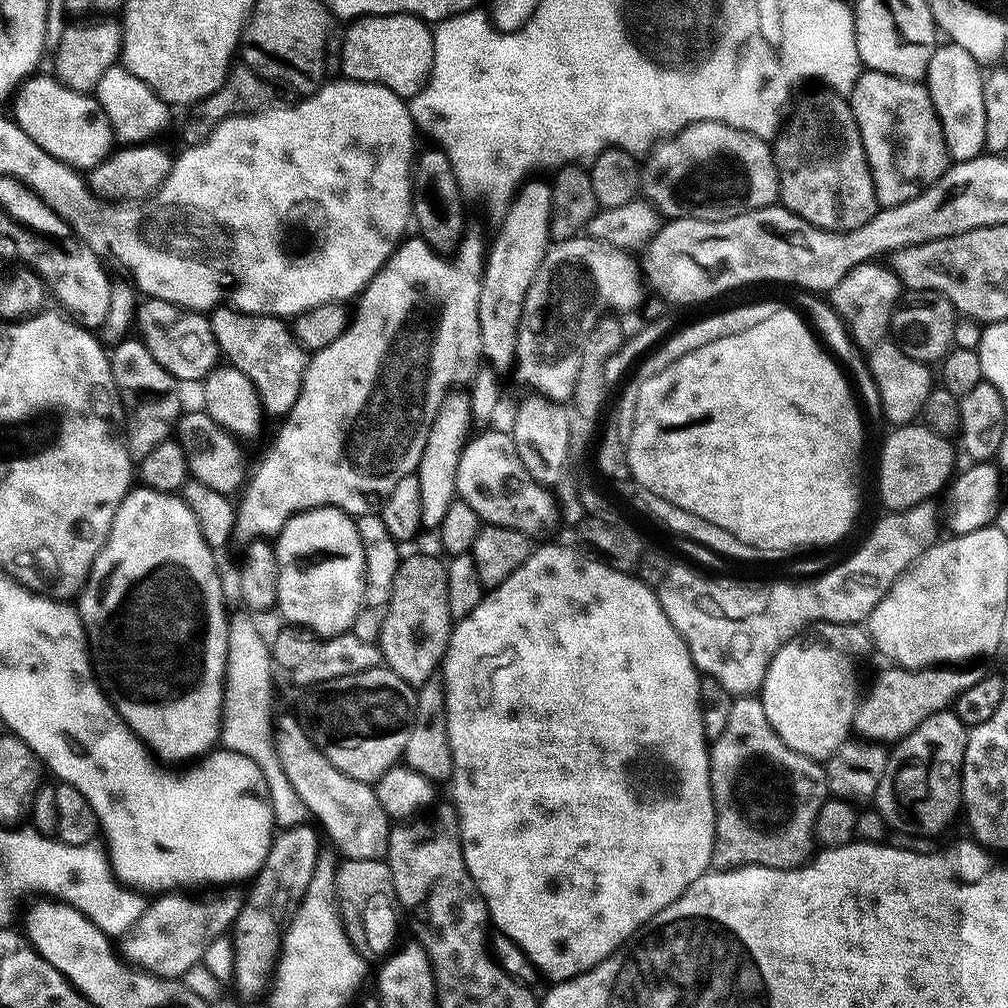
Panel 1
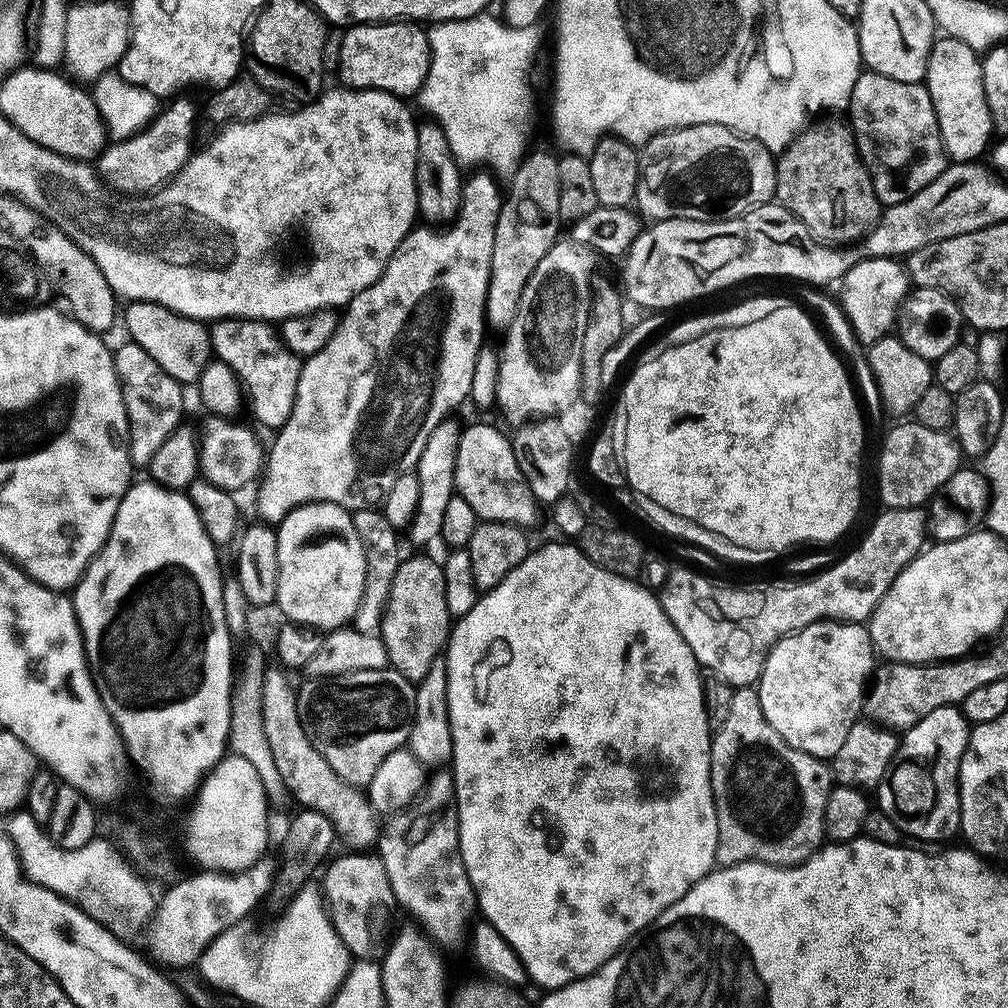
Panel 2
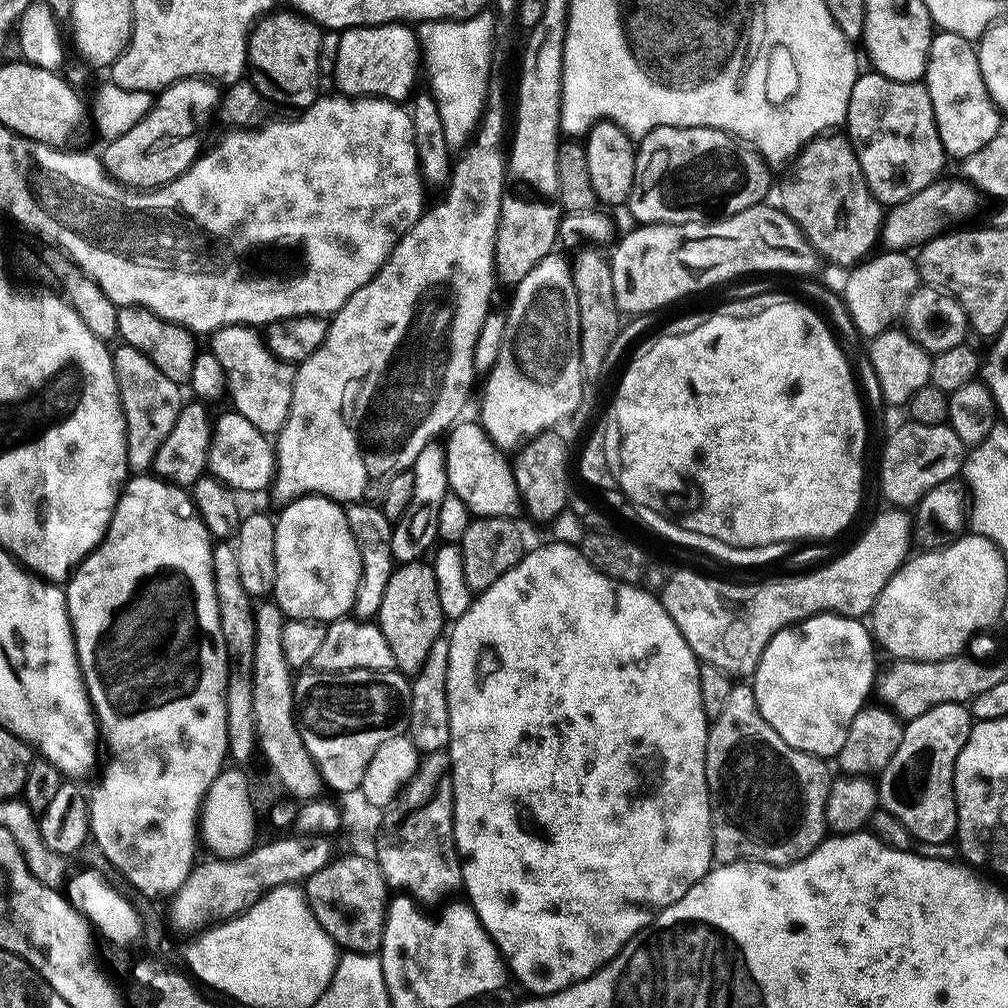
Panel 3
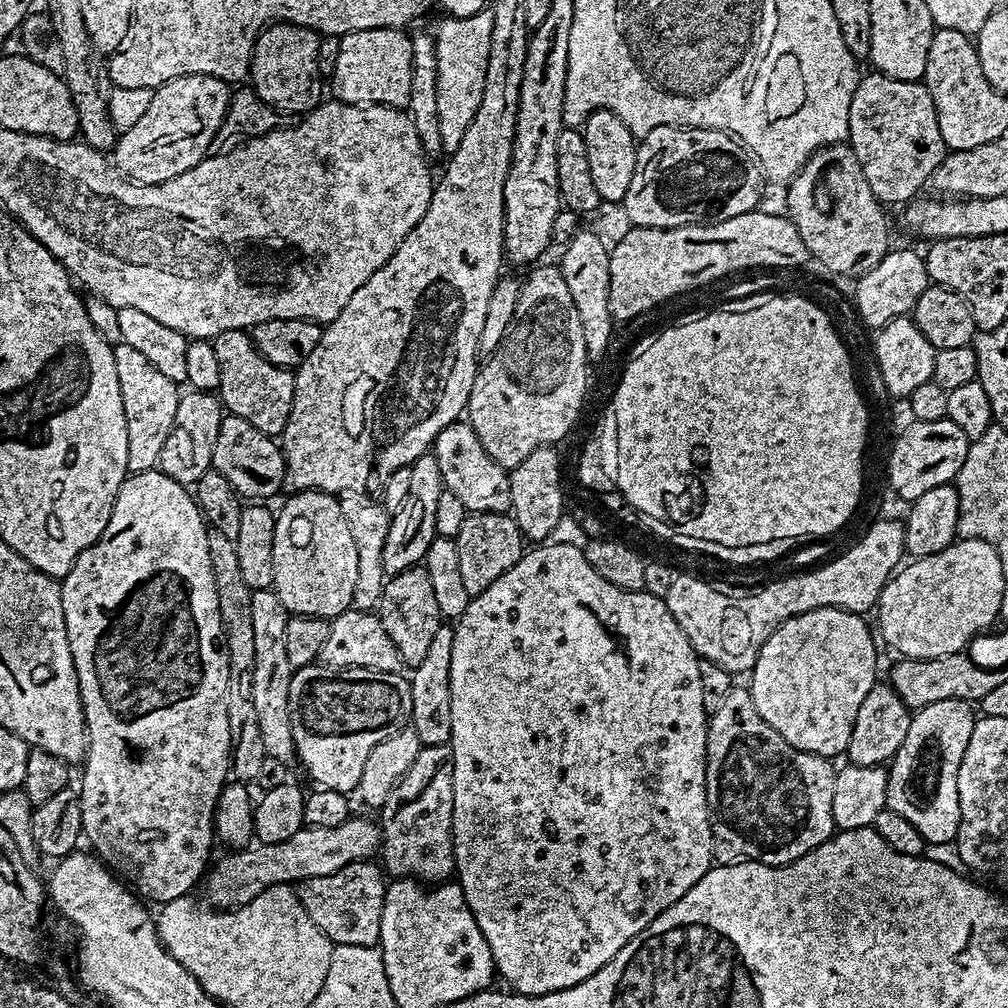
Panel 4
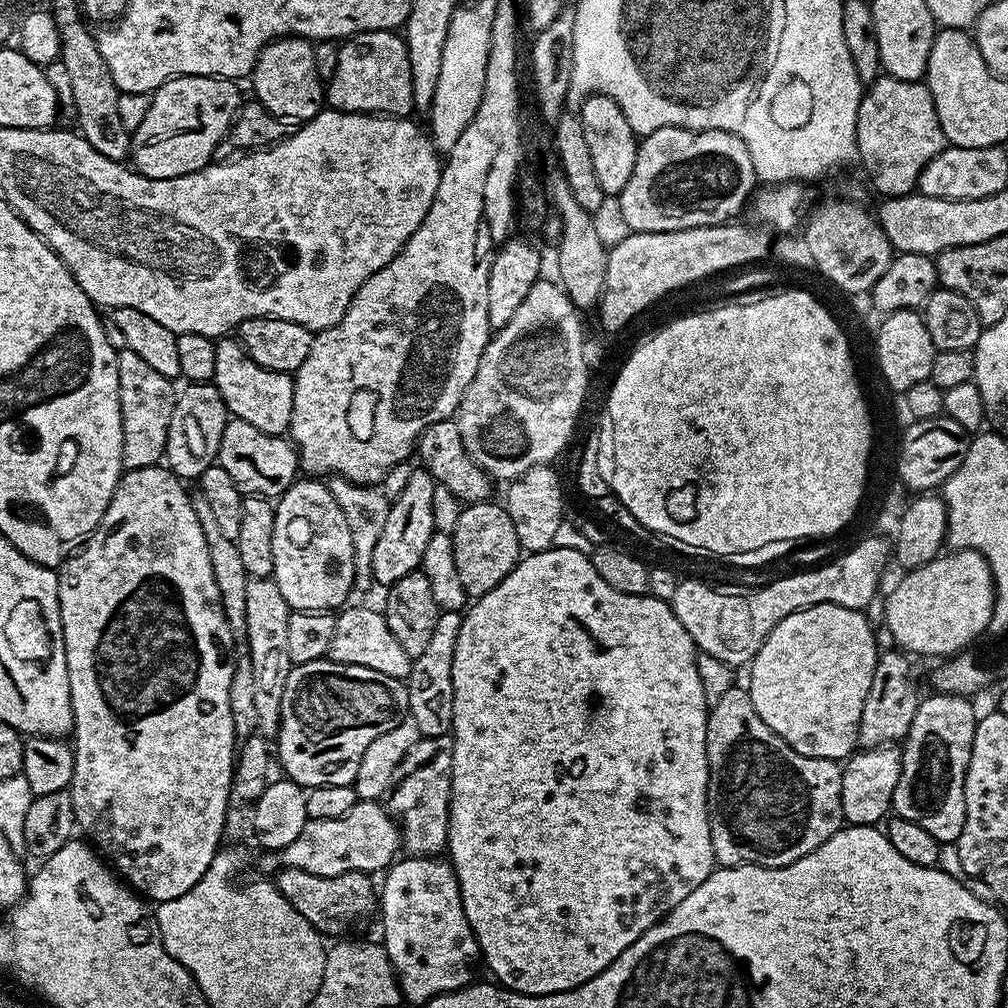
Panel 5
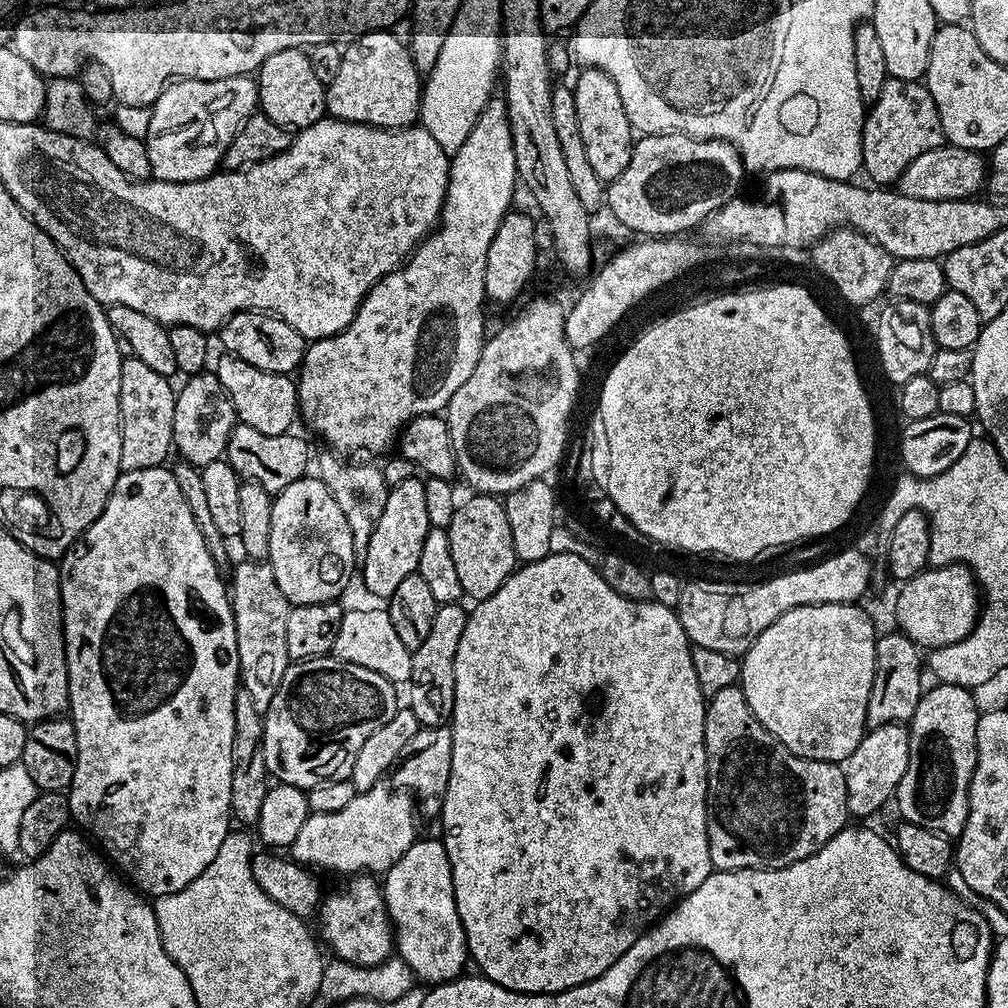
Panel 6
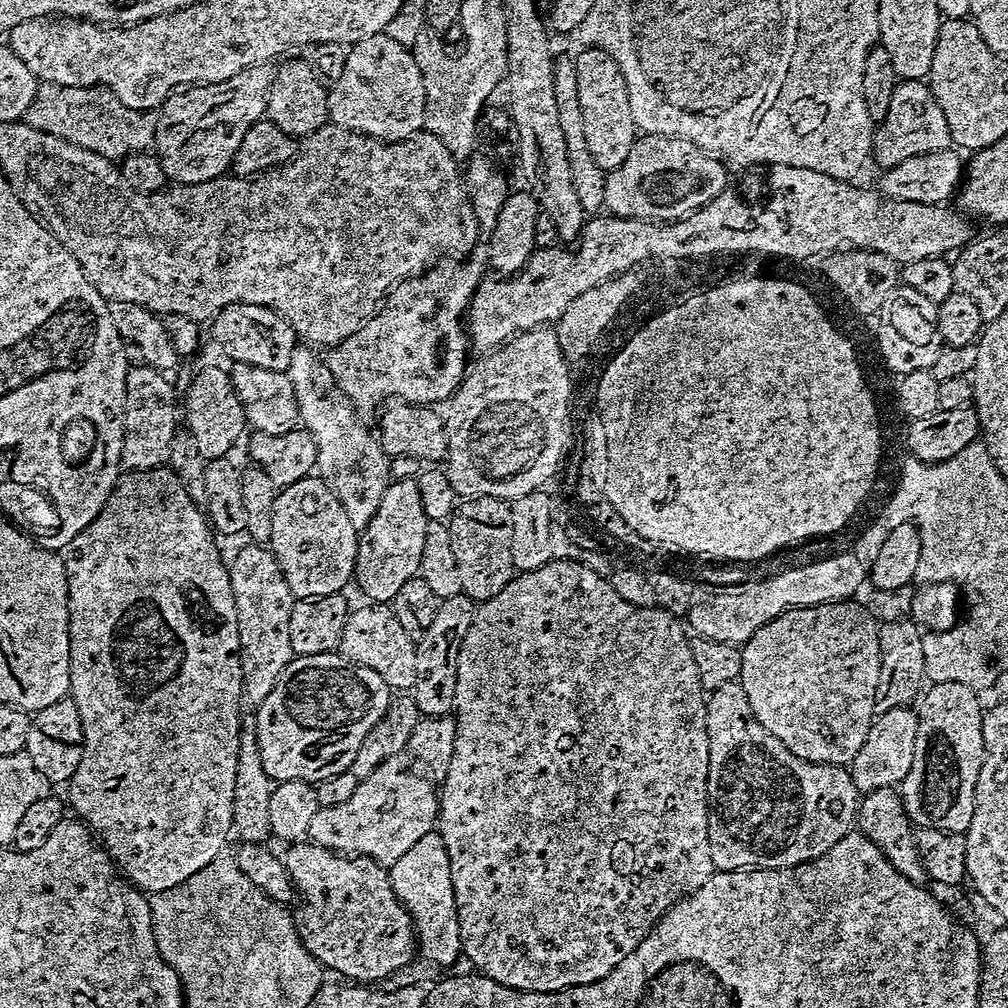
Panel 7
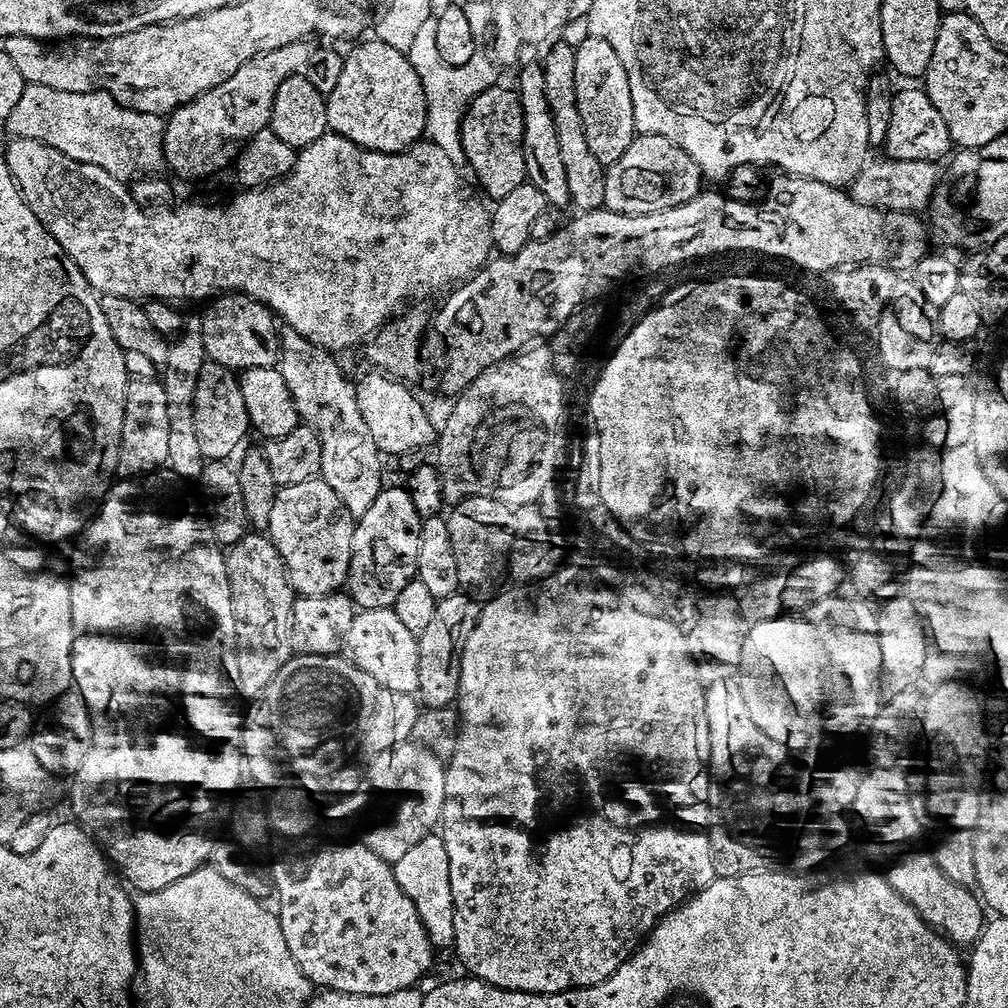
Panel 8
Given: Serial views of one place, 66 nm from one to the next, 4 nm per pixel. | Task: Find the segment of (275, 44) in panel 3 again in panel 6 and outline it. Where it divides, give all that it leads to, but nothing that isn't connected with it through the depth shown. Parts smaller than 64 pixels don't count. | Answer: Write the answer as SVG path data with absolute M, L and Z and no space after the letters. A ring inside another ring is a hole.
M287 48L278 50L278 54L270 54L270 58L260 64L255 82L260 89L259 111L264 112L266 118L278 122L278 126L299 130L314 126L314 122L325 119L326 85L318 82L304 48Z

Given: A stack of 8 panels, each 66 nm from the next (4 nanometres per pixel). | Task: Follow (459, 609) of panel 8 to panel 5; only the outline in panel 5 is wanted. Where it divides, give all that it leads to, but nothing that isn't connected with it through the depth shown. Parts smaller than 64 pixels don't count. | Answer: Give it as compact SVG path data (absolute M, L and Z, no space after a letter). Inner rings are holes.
M441 612L425 652L412 661L406 681L408 716L418 722L421 737L447 737L451 733L454 718L454 650L458 646L458 630L462 630L463 621L460 612Z

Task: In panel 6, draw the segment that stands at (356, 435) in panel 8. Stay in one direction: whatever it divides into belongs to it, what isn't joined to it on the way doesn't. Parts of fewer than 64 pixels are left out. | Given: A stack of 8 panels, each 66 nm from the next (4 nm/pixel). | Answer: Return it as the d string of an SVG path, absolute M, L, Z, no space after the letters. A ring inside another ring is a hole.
M324 450L320 456L319 480L324 483L326 490L334 494L334 502L342 509L346 523L350 526L350 534L354 538L354 554L358 558L366 554L366 546L370 546L370 534L374 534L374 528L378 526L378 520L382 518L382 510L386 510L386 498L389 494L389 486L384 477L383 467L372 464L347 464L347 459L341 458L331 450Z

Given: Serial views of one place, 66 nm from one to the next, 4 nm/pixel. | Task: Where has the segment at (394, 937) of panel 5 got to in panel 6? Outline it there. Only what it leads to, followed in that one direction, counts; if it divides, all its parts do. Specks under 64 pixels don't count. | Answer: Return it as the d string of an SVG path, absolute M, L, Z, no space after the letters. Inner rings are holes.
M418 838L410 846L410 850L406 850L406 854L402 854L402 858L398 858L398 862L394 862L394 866L390 866L388 871L383 873L382 887L384 889L384 904L388 908L388 916L392 919L392 926L394 929L394 948L398 956L404 960L406 966L410 968L415 979L422 982L425 980L425 985L435 986L437 984L444 984L448 980L454 980L457 976L465 971L464 963L469 963L470 957L468 954L468 939L464 933L462 922L458 918L458 906L454 898L454 882L452 881L452 867L450 866L450 858L444 849L443 839L436 838L436 840L424 840Z

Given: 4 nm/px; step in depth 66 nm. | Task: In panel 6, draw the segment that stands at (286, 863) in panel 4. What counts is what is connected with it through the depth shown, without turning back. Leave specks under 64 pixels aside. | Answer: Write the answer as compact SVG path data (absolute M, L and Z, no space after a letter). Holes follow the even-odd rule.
M375 784L370 790L357 792L350 806L334 810L334 814L314 812L302 822L298 838L290 846L291 859L309 869L325 868L328 872L347 874L383 874L418 839L418 808L413 797L399 787Z

